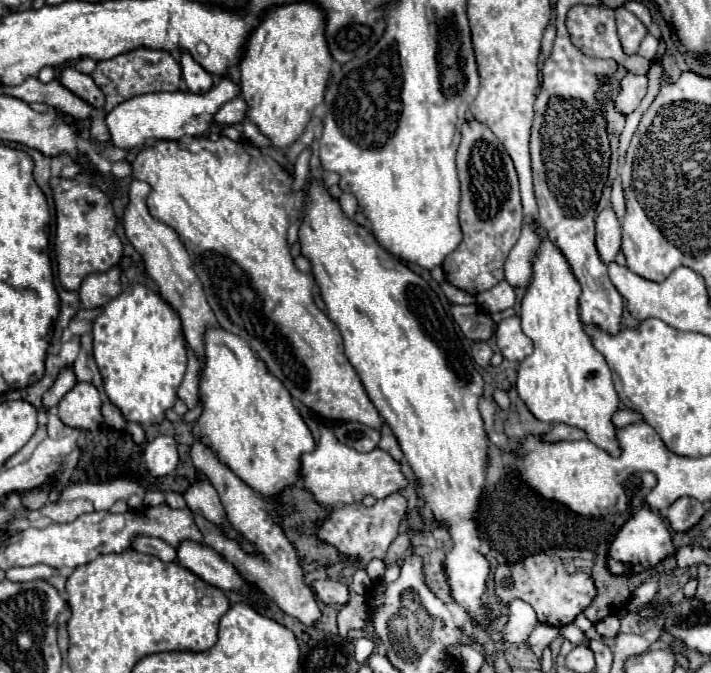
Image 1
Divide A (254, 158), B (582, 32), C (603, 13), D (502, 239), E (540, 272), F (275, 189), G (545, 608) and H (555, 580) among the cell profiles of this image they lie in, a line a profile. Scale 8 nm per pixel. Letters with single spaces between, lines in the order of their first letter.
A F
B C
D
E
G H

